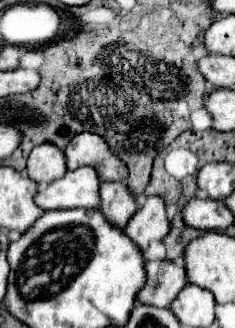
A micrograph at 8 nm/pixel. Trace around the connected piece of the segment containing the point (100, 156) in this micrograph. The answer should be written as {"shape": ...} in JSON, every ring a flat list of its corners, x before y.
{"shape":[[79,133,71,139,65,149,67,167,77,169,83,165,91,165,97,169,101,181,123,181,129,177,127,165,109,151,109,145,101,135,93,133]]}

